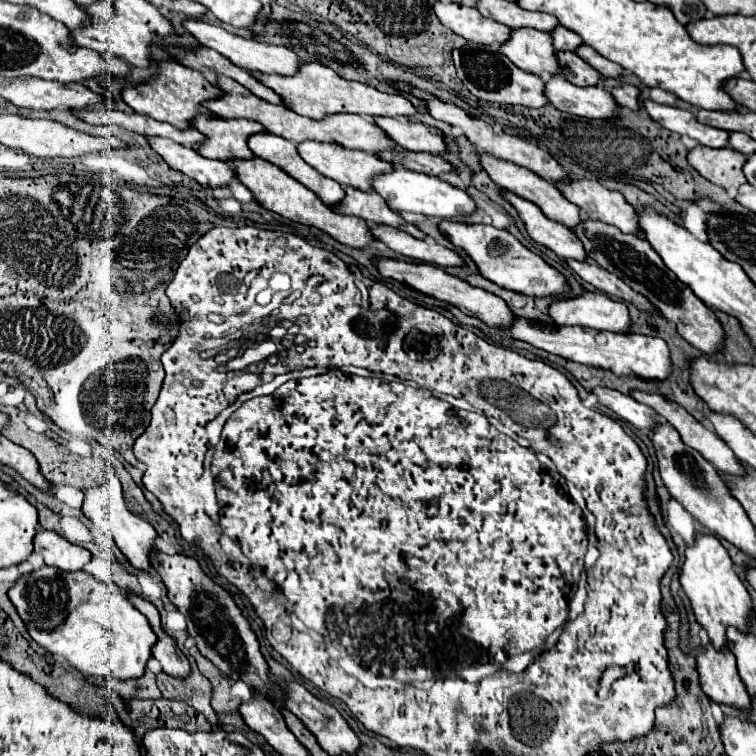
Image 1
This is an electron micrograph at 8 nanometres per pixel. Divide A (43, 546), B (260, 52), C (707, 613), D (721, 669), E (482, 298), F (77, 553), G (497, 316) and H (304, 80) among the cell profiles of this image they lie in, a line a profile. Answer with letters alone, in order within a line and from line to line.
A F
B
C
D
E G
H

